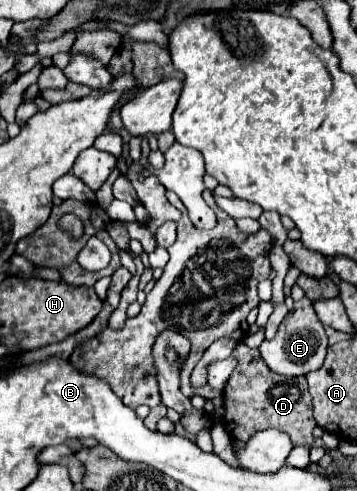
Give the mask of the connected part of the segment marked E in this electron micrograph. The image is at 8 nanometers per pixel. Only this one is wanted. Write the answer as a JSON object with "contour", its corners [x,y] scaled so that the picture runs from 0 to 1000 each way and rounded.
{"contour":[[[852,603],[801,640],[801,648],[790,652],[790,660],[784,660],[784,668],[773,676],[773,688],[734,697],[728,717],[734,717],[734,729],[751,741],[751,749],[768,754],[773,762],[857,766],[863,758],[880,758],[880,754],[891,754],[908,741],[913,709],[919,709],[919,688],[913,688],[908,664],[891,652],[874,615]]]}

